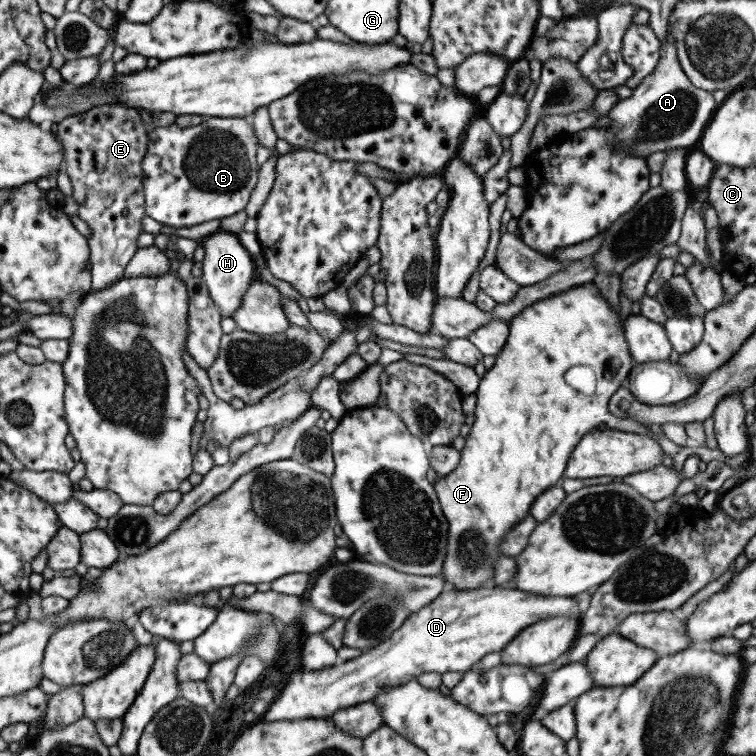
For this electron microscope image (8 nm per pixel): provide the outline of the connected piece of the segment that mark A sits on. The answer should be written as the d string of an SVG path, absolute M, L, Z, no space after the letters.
M667 32L665 39L660 45L659 60L651 74L639 81L629 97L617 101L608 110L611 122L606 128L611 138L608 142L611 151L645 158L657 151L695 148L704 125L718 107L711 92L695 88L681 70L673 36Z

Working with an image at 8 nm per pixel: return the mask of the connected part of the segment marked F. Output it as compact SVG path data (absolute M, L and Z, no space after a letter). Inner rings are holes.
M593 282L575 285L574 287L569 287L564 291L549 295L548 297L537 299L532 305L520 310L519 313L509 321L507 341L499 354L496 355L493 366L486 370L483 376L481 376L477 391L474 393L476 406L472 415L475 417L475 421L470 427L469 434L464 438L464 446L459 452L459 462L457 462L457 466L449 472L448 476L441 477L440 480L433 485L440 509L448 524L445 558L443 558L441 572L439 572L439 575L445 579L447 587L463 590L475 589L481 586L481 584L490 584L491 577L493 577L493 564L495 564L495 559L497 559L499 555L503 555L499 552L500 538L515 525L515 522L521 520L521 518L529 513L529 508L531 508L531 503L533 503L535 497L539 496L539 494L543 493L547 488L550 488L551 484L555 484L555 482L561 478L561 474L563 474L563 470L565 470L565 462L567 462L567 458L570 457L569 452L575 448L577 441L579 441L587 431L597 428L597 425L601 423L608 424L609 426L617 426L623 432L646 435L655 440L661 447L661 450L663 450L663 454L669 455L672 458L673 467L679 474L682 474L681 468L684 460L691 455L697 456L705 463L709 460L722 461L732 469L736 467L740 469L743 464L750 461L748 451L741 452L741 454L737 454L737 456L733 456L733 458L725 458L717 448L707 450L704 445L692 443L689 445L676 445L664 435L655 435L649 431L648 427L640 425L630 418L619 417L614 421L613 417L609 415L607 411L609 398L611 398L611 395L615 391L624 386L628 378L628 373L632 370L631 361L631 354L629 354L624 337L624 327L621 327L621 322L619 321L619 311L617 311L615 307L611 307L611 303L599 293L599 289L593 285ZM575 366L589 366L589 368L591 368L591 372L593 372L593 390L591 390L591 378L589 378L589 380L583 380L583 382L577 382L577 388L573 388L573 386L569 386L569 384L565 382L563 374L565 374L569 368L575 368Z

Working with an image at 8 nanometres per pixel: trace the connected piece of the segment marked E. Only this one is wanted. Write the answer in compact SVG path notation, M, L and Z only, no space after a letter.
M119 104L97 105L68 115L56 124L56 136L63 152L63 171L71 180L72 196L78 204L77 216L90 228L86 241L92 291L107 288L121 279L126 264L137 250L136 238L143 232L141 219L145 215L141 157L145 155L148 134L137 110Z

